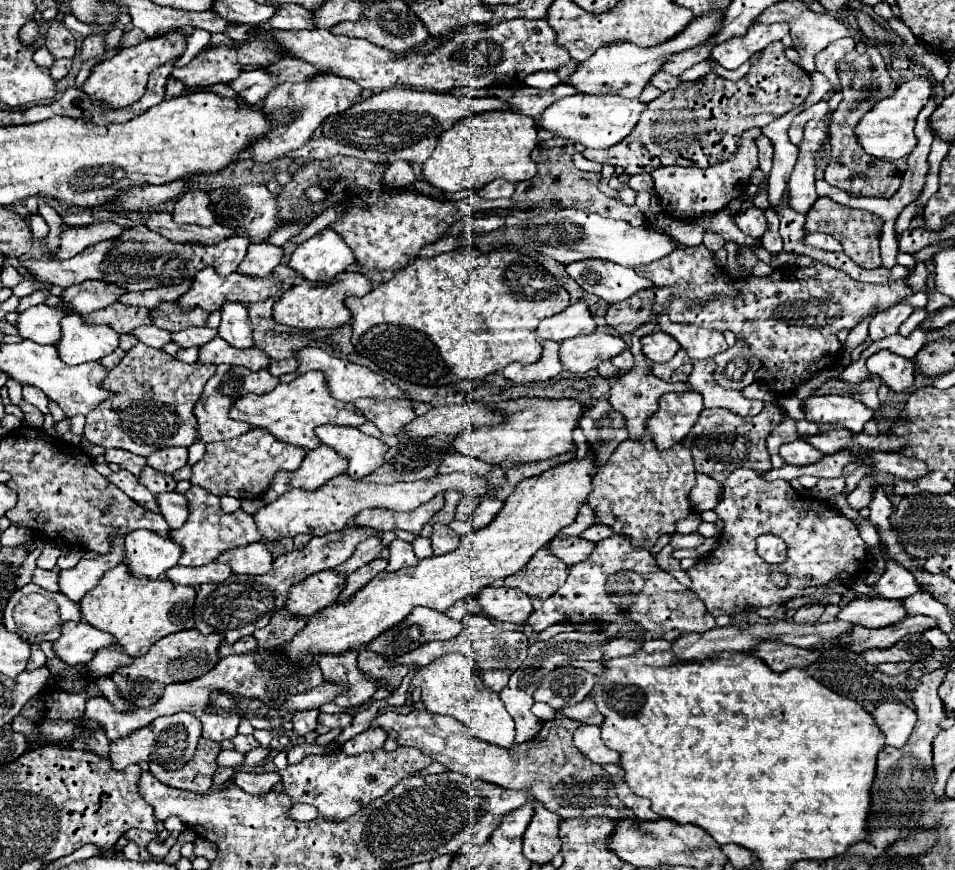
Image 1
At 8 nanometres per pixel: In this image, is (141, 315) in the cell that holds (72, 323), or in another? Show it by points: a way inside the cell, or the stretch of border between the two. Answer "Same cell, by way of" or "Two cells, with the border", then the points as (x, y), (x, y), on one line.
Two cells, with the border (83, 317), (83, 322), (91, 323), (94, 325), (110, 326), (113, 330), (117, 331), (117, 334), (120, 335)

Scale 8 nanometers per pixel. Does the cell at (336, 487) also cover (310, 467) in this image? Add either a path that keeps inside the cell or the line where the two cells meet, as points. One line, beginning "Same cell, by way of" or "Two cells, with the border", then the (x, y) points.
Two cells, with the border (270, 504), (290, 489), (303, 489), (313, 492), (313, 490), (318, 490), (321, 486), (327, 484), (331, 478), (346, 473)

